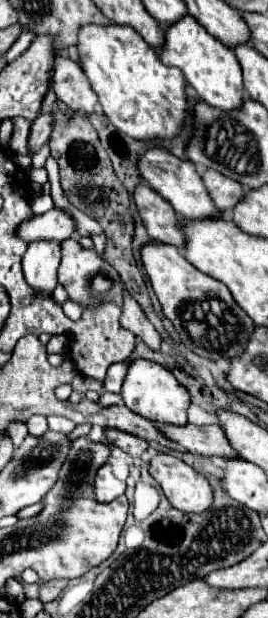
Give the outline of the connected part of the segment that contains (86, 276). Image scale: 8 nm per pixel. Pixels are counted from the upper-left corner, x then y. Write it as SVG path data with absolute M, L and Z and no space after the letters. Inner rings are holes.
M68 239L62 243L62 263L58 267L58 281L66 287L72 301L82 307L98 305L100 301L120 301L122 305L122 281L116 269L104 261L96 251L84 249L76 239Z

